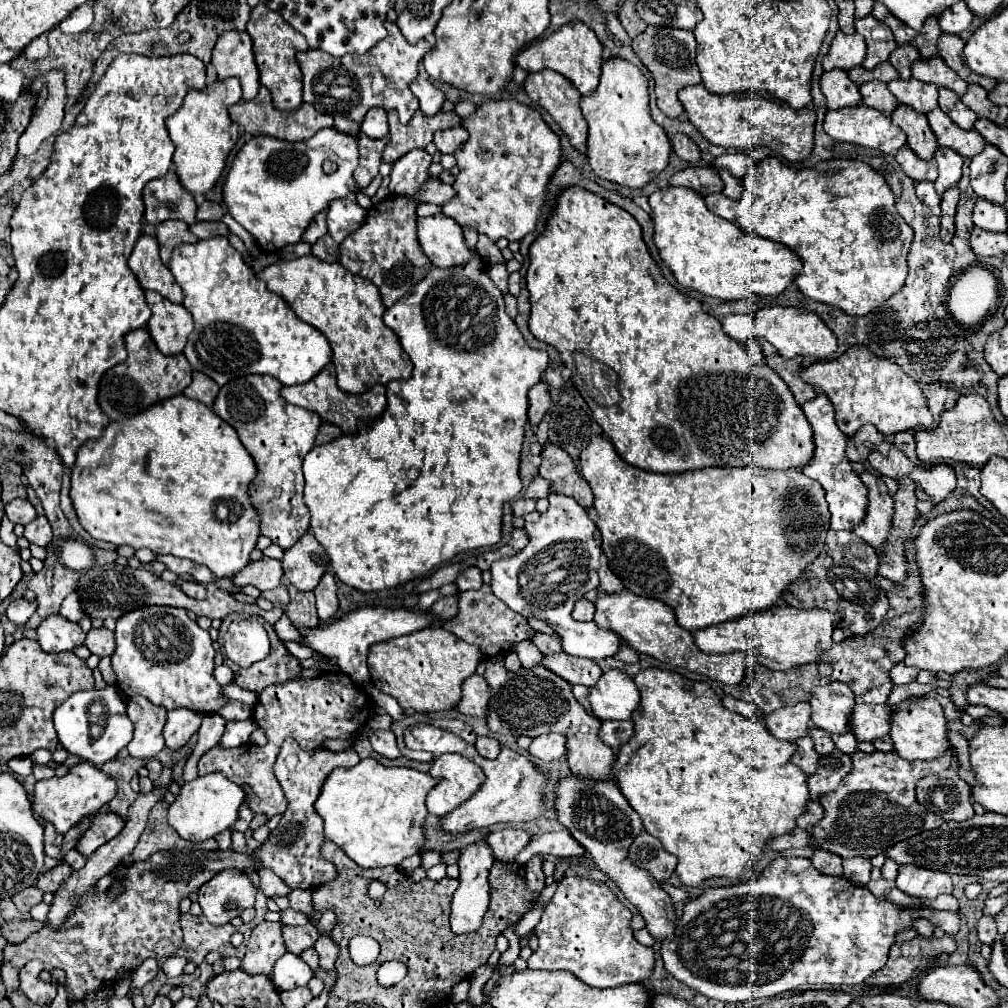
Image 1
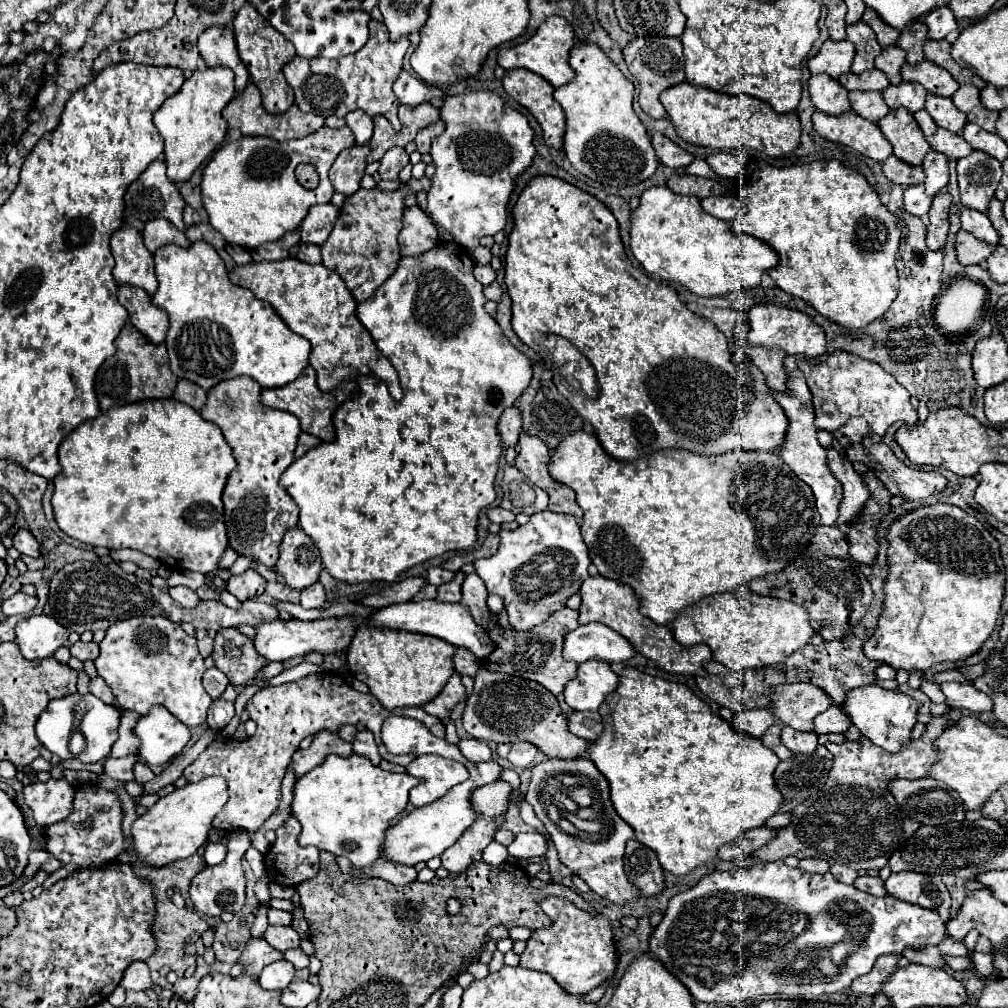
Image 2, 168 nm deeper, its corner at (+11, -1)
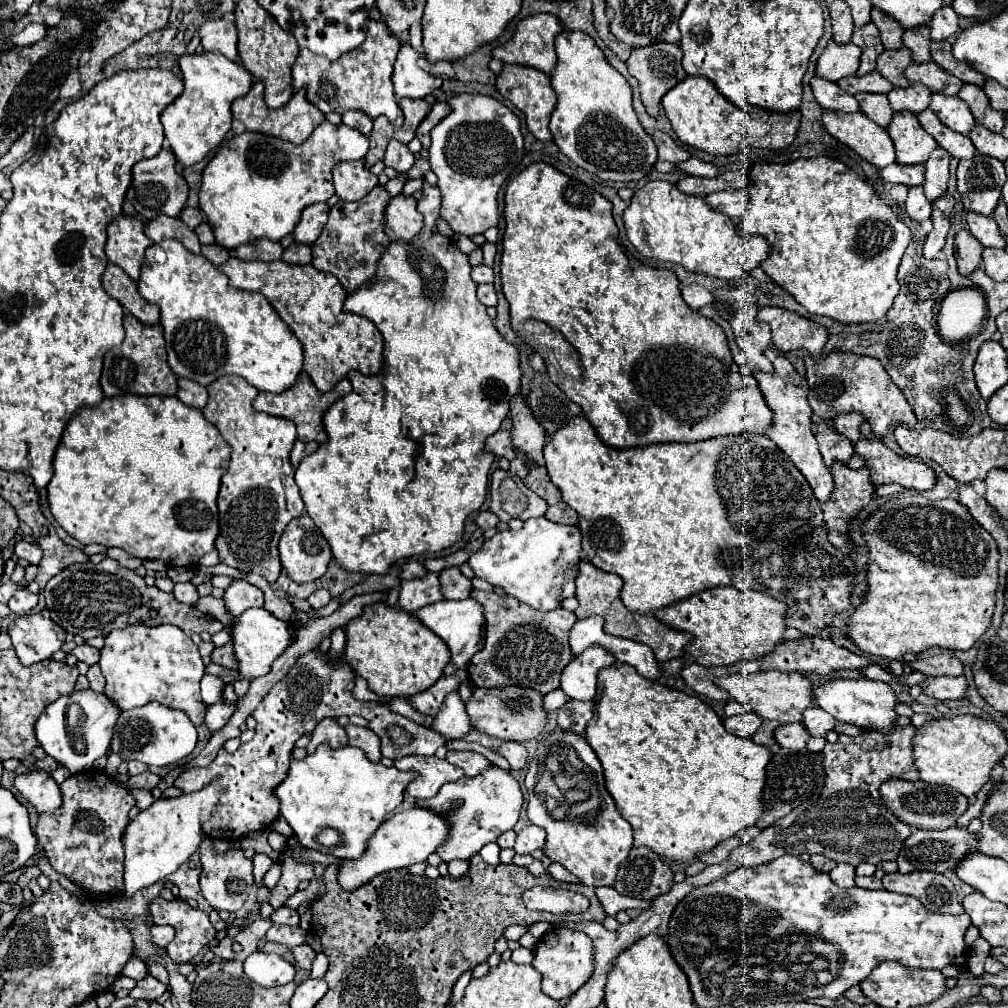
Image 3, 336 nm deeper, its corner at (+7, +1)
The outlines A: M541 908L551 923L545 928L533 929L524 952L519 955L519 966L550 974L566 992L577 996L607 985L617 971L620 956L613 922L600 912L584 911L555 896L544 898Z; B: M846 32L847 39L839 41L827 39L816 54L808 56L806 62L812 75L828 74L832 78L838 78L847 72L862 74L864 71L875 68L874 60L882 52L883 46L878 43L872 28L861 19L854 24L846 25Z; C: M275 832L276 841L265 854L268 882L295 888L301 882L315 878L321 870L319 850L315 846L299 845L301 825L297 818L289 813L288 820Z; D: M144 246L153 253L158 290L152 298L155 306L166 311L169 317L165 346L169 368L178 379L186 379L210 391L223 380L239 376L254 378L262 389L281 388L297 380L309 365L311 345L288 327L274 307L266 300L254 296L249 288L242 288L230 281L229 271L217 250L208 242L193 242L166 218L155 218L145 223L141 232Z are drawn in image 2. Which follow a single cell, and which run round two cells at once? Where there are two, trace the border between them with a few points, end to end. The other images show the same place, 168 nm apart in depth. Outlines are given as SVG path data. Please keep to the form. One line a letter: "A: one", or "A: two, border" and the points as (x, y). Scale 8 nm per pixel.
A: one
B: two, border (847, 38), (854, 47), (851, 71)
C: one
D: two, border (191, 244), (182, 247), (175, 243), (167, 243), (153, 253)

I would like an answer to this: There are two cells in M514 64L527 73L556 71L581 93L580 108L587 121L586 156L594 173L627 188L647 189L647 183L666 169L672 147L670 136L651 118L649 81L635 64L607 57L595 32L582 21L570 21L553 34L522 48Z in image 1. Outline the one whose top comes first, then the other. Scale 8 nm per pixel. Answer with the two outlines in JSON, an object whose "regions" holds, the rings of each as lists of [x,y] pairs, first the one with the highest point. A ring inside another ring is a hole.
{"regions":[[[[570,21],[553,34],[542,37],[522,48],[514,58],[514,64],[527,73],[541,70],[556,71],[568,79],[581,96],[593,93],[599,85],[601,64],[606,57],[595,32],[582,21]]],[[[605,57],[599,85],[593,93],[581,96],[580,108],[587,121],[586,156],[594,173],[627,188],[647,189],[647,183],[666,169],[672,147],[670,136],[651,118],[649,81],[635,64],[618,57]]]]}

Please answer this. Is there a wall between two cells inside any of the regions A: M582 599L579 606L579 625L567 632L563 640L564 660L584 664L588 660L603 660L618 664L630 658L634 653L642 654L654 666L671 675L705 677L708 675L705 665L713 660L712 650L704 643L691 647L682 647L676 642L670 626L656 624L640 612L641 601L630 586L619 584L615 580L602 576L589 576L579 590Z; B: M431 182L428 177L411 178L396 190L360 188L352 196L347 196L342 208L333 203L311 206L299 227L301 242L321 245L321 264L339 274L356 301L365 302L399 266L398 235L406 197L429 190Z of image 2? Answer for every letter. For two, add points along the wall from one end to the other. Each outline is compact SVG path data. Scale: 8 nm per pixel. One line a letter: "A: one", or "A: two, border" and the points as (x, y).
A: two, border (579, 625), (589, 622), (603, 623), (617, 631), (632, 646), (635, 652)
B: two, border (341, 208), (331, 231), (322, 244)

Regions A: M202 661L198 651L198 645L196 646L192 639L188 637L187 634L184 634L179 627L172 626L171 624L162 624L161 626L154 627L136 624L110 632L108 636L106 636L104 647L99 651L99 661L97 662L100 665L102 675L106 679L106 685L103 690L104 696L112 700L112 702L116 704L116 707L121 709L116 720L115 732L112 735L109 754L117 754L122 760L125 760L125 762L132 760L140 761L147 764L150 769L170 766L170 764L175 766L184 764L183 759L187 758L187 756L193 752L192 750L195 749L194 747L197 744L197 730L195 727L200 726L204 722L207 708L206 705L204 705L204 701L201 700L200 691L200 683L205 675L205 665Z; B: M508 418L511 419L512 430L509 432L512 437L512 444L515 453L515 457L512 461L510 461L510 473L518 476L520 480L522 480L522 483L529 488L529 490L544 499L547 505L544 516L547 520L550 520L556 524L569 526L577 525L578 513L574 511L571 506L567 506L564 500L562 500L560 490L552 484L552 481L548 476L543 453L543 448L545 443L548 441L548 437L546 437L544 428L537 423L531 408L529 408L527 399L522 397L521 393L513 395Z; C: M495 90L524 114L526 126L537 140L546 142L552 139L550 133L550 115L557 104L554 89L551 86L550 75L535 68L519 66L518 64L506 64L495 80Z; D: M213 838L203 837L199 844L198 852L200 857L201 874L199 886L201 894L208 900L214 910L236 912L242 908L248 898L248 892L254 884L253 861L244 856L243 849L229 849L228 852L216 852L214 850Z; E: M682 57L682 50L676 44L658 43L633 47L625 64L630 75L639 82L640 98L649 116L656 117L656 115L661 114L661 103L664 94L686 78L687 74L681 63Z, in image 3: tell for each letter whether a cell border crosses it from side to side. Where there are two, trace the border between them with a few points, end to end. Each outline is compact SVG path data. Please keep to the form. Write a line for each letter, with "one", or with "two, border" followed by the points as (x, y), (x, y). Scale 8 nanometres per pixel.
A: two, border (121, 710), (144, 705), (155, 700), (167, 707), (174, 707), (183, 711), (194, 727)
B: one
C: one
D: one
E: one

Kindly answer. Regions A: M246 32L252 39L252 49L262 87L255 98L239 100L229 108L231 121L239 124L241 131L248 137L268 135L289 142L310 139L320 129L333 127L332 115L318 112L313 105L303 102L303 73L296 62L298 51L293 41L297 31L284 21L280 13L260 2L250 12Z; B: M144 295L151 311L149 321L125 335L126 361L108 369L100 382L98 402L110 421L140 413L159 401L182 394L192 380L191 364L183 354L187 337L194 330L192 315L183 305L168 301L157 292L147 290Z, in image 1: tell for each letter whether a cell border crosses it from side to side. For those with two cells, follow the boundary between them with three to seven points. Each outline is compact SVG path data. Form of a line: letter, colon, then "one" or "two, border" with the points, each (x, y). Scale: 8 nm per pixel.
A: two, border (262, 86), (269, 91), (272, 104), (283, 111), (295, 110), (303, 102)
B: two, border (146, 325), (155, 347), (160, 352), (167, 355), (179, 351), (182, 352)

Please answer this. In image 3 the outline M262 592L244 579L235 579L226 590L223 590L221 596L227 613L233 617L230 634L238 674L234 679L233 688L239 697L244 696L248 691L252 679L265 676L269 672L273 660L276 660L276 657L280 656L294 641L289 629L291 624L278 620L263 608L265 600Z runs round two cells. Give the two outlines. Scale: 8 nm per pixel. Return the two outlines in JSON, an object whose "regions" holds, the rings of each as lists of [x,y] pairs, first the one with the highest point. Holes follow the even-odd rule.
{"regions":[[[[235,579],[226,590],[223,590],[224,607],[232,617],[240,616],[249,608],[261,608],[264,606],[264,593],[256,586],[252,586],[244,579]]],[[[249,608],[240,616],[233,617],[230,634],[233,646],[234,657],[236,657],[237,678],[234,679],[233,688],[237,696],[242,697],[248,691],[249,683],[252,679],[265,676],[269,672],[273,660],[280,656],[286,648],[292,645],[292,639],[289,622],[278,620],[261,608]]]]}

